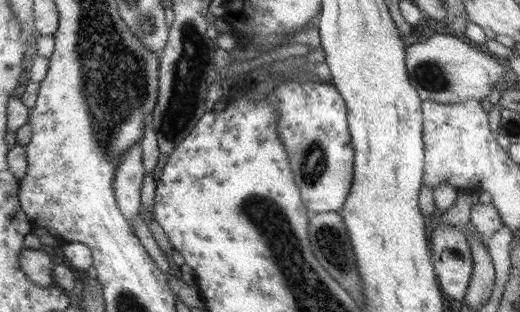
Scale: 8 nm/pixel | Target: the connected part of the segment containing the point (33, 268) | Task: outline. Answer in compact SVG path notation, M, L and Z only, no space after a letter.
M24 248L19 255L19 266L21 266L25 278L34 285L40 286L43 290L55 286L52 276L55 264L53 264L49 254L41 252L39 249Z

